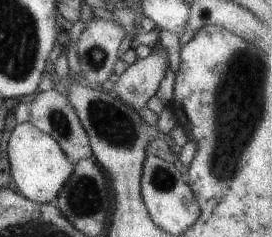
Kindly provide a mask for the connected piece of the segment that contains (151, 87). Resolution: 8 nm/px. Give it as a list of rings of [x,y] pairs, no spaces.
[[[161,45],[161,50],[152,48],[152,53],[145,59],[138,59],[128,67],[124,74],[115,78],[113,93],[117,94],[126,105],[139,112],[148,106],[148,101],[157,93],[161,81],[170,68],[170,58]]]

